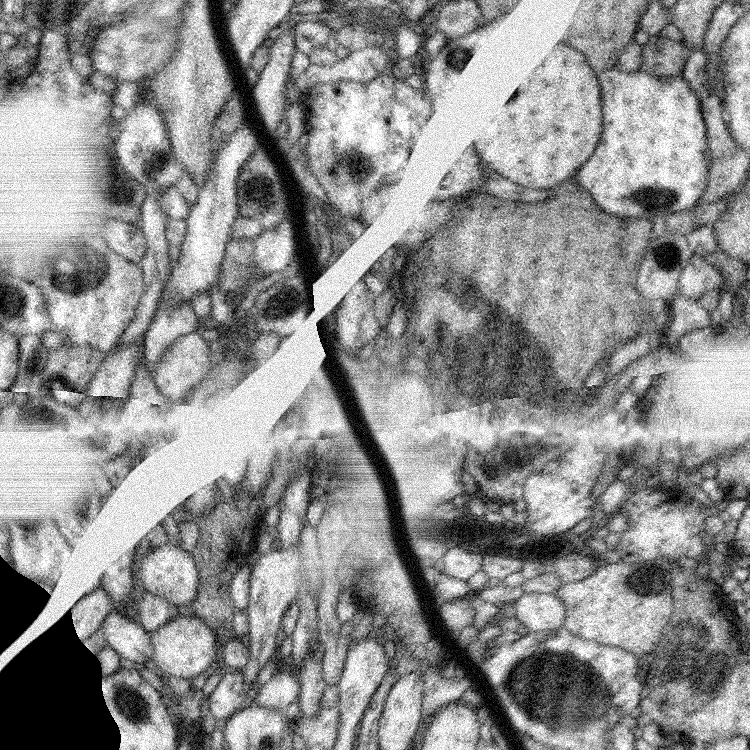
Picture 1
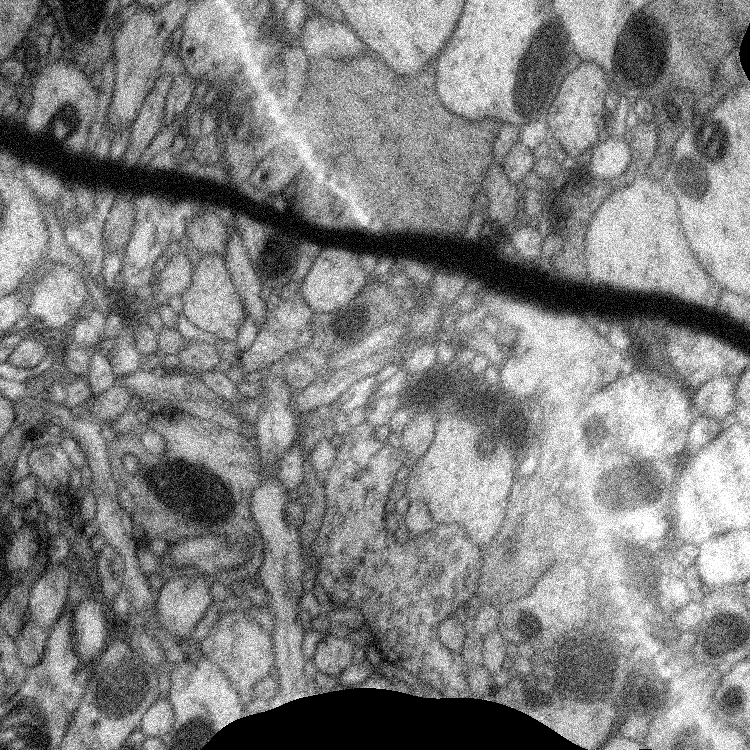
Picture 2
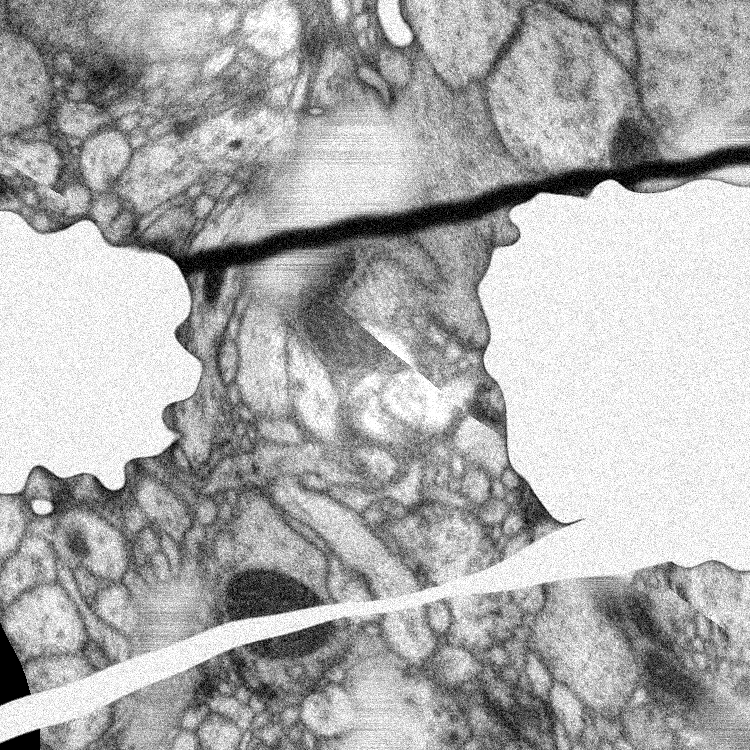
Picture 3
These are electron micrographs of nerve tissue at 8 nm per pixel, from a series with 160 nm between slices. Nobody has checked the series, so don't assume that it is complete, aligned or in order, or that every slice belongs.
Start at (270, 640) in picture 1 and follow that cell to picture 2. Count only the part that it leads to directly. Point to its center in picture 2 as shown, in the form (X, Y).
(48, 462)

